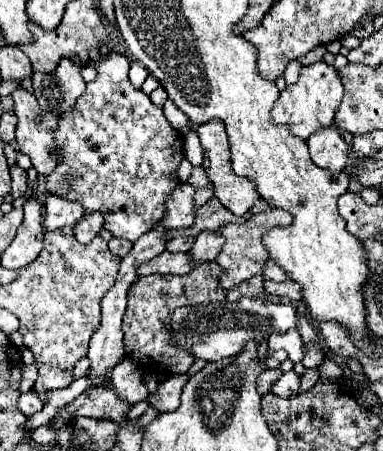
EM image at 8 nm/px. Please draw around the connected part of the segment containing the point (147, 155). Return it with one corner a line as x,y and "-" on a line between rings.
118,53
102,57
96,65
96,81
88,83
84,95
76,101
72,111
58,121
54,131
54,151
60,157
56,169
46,177
46,191
80,203
84,213
104,213
104,227
114,237
134,243
142,233
152,229
152,225
156,225
166,211
166,201
178,185
178,165
184,159
184,137
166,121
162,109
156,107
148,95
130,85
128,69
128,59

